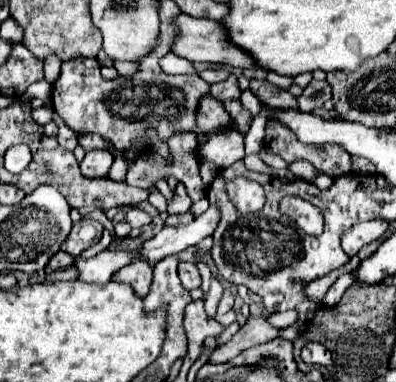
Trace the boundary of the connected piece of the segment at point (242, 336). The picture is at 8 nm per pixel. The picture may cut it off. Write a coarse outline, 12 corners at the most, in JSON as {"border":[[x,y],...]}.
{"border":[[248,318],[226,344],[212,352],[212,364],[236,358],[250,346],[278,338],[282,328],[266,318]]}

